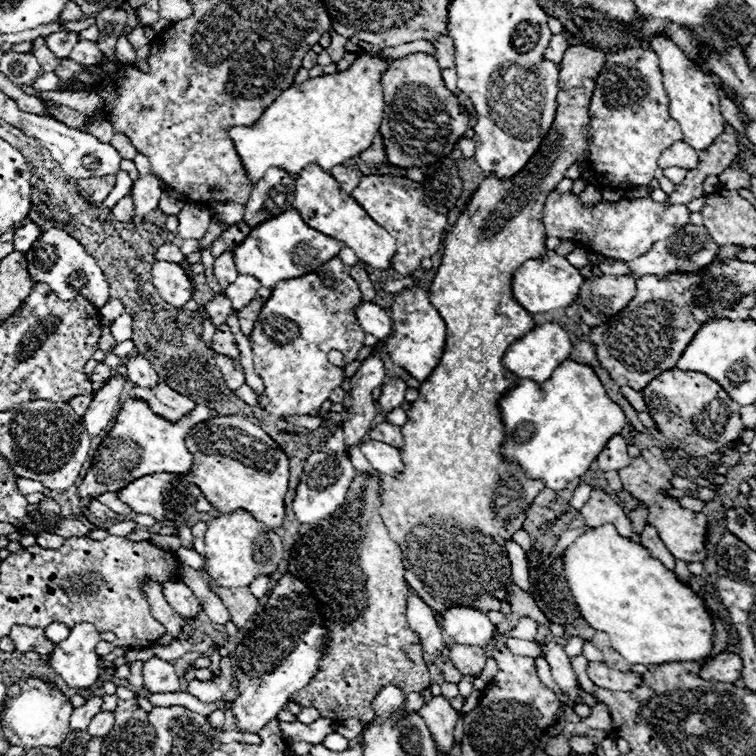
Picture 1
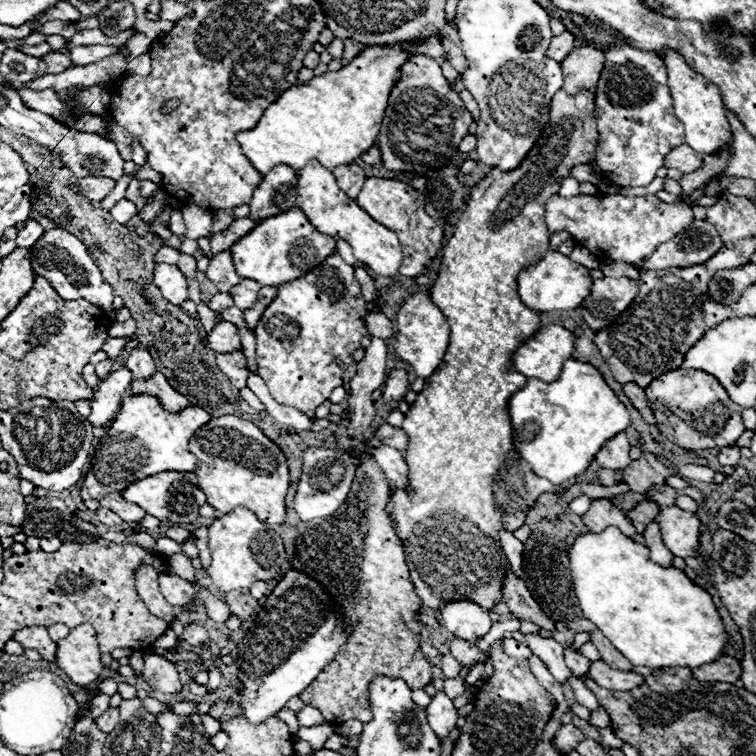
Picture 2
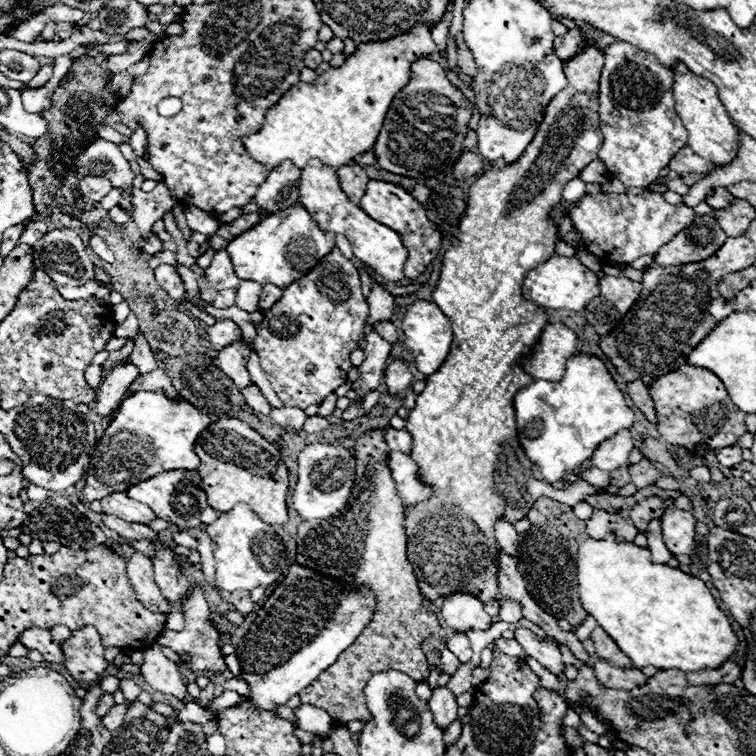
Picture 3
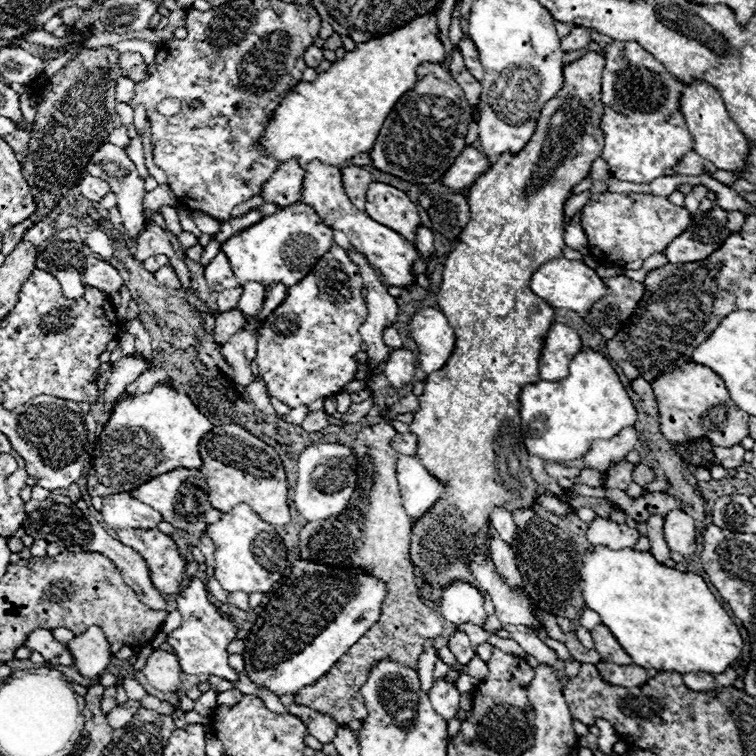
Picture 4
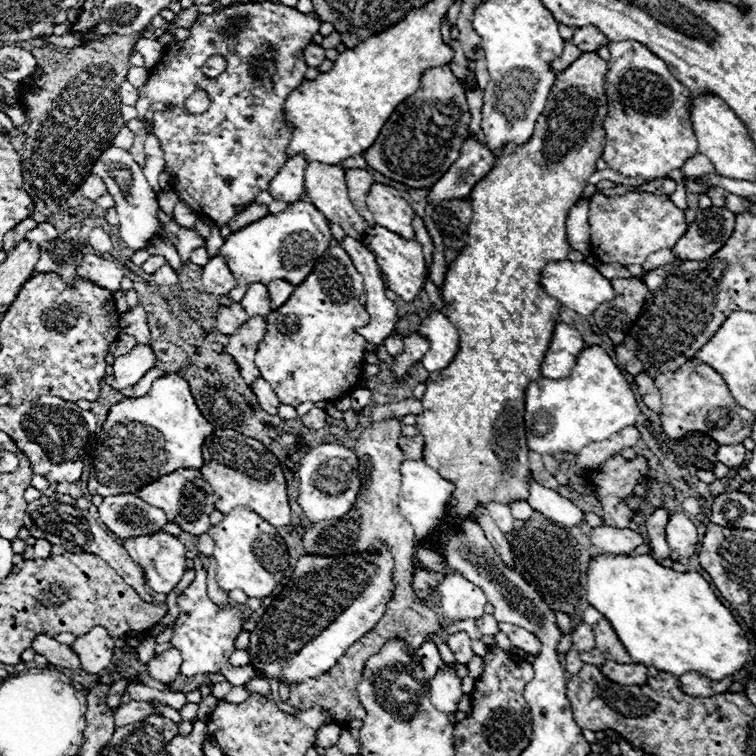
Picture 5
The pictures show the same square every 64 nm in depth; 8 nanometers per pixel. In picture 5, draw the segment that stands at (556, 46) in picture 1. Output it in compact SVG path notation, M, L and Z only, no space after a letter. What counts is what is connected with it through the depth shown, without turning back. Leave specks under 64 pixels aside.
M596 26L578 28L570 42L576 44L582 52L596 52L600 46L608 46L608 38Z

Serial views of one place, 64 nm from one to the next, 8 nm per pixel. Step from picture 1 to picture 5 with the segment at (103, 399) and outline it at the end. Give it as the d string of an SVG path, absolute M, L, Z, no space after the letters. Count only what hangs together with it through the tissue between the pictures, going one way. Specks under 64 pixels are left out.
M136 344L128 354L114 360L112 388L122 390L136 384L150 368L156 366L156 354L150 344Z

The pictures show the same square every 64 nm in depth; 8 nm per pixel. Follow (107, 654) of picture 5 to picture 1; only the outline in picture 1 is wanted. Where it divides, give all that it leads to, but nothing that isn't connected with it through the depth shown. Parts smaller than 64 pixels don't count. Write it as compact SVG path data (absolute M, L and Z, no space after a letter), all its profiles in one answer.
M82 622L70 630L66 640L56 644L48 662L70 688L88 688L102 672L98 668L96 644L101 640L113 642L115 638L111 632L96 632L92 624Z

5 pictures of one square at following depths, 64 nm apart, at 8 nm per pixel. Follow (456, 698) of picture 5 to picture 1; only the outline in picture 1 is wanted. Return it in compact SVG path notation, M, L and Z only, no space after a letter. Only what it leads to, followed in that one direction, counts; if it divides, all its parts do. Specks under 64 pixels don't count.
M440 694L440 696L434 696L428 704L424 704L420 708L420 714L434 734L438 752L448 754L454 746L454 726L456 726L456 720L460 718L460 712L456 712L450 706L448 698Z

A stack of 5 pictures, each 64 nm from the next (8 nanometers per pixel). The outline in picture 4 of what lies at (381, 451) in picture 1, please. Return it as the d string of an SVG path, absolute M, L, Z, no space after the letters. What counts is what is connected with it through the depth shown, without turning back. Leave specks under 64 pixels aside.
M400 456L396 472L400 482L402 506L406 514L416 522L436 504L436 500L446 492L446 486L434 474L430 474L418 462L418 458Z

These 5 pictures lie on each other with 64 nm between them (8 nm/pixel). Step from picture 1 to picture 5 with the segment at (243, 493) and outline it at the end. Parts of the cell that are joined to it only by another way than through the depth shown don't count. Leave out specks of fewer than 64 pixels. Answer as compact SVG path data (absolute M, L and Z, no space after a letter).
M214 430L210 438L206 438L204 448L204 466L200 468L204 480L214 488L214 506L222 514L232 512L236 506L248 506L256 514L260 514L274 528L282 528L290 524L290 504L286 496L286 480L282 466L262 442L254 438L246 438L236 430Z

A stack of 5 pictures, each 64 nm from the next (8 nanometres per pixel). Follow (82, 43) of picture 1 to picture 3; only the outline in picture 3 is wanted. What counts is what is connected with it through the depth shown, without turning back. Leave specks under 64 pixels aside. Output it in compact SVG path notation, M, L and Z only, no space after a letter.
M125 40L122 42L112 43L112 44L103 44L99 45L96 48L90 49L85 52L83 55L86 57L93 57L99 56L100 54L108 54L108 55L118 55L125 53L127 51L127 47L131 41Z

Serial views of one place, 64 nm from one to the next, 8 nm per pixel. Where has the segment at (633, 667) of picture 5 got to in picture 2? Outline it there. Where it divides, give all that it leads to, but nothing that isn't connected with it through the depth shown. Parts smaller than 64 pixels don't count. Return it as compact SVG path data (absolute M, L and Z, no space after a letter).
M596 660L590 662L588 674L594 678L594 682L602 688L610 688L610 690L632 690L636 686L644 684L644 676L636 674L636 672L624 672L624 670L614 670L610 666L606 666L606 662Z

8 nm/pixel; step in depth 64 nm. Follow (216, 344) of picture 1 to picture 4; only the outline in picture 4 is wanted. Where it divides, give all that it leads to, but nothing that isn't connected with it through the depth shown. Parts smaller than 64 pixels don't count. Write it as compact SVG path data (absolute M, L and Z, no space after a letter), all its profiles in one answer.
M238 308L228 310L228 312L218 312L216 314L216 328L212 332L214 340L218 344L228 342L230 336L234 336L238 330L242 330L244 322L246 322L246 318L244 318L244 314Z

